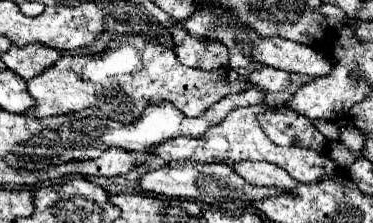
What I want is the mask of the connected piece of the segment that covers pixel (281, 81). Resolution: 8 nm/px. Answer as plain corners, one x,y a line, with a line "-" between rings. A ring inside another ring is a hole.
259,66
257,70
249,72
249,80
253,86
267,92
279,92
289,86
289,74
277,68
269,68
269,66

